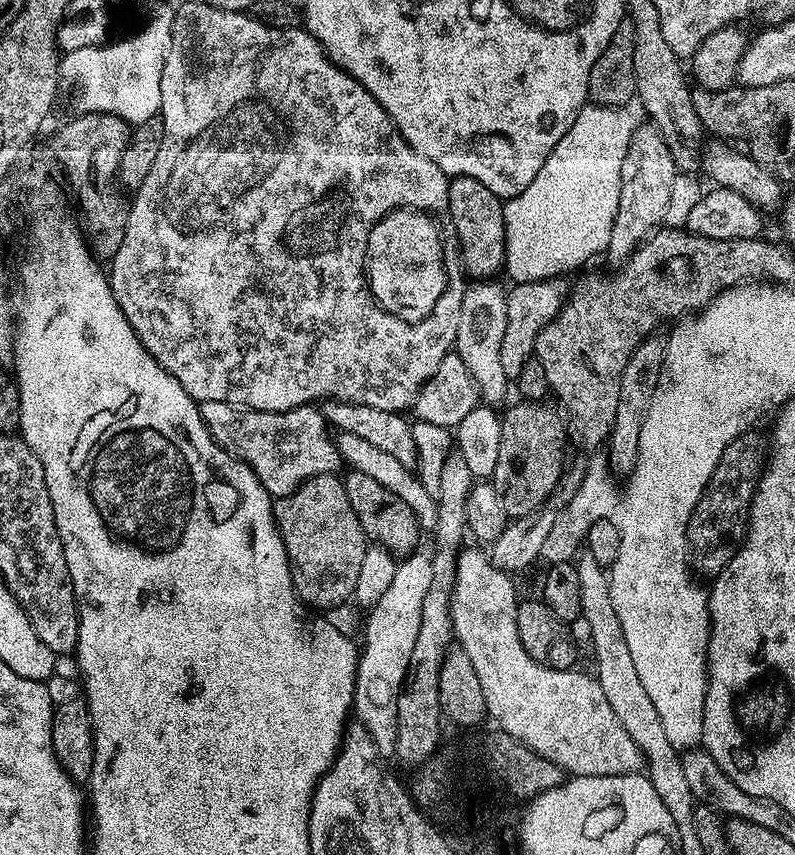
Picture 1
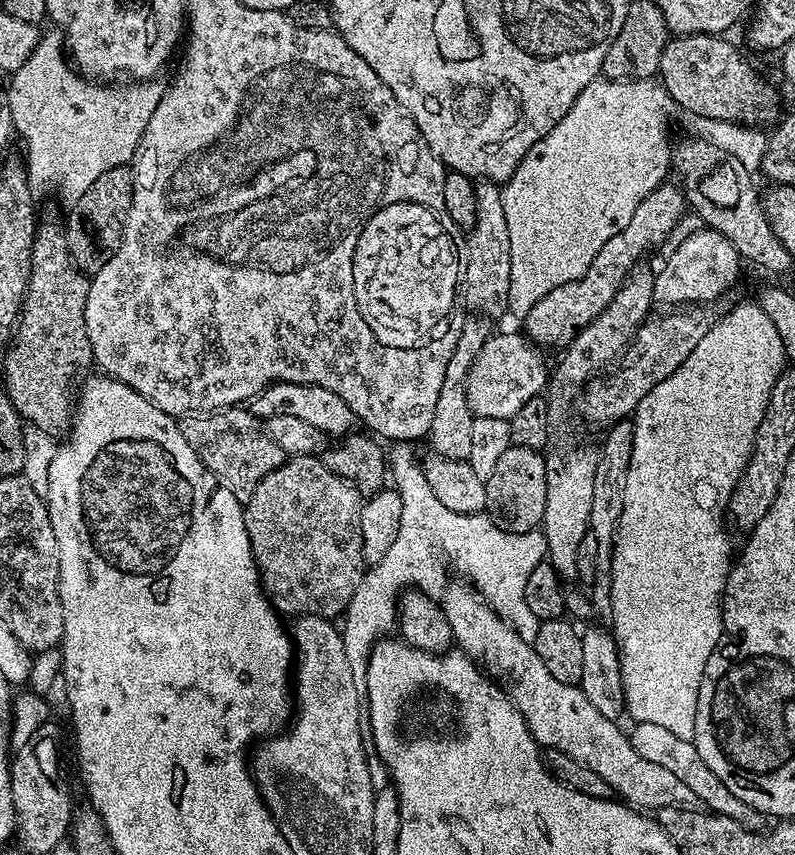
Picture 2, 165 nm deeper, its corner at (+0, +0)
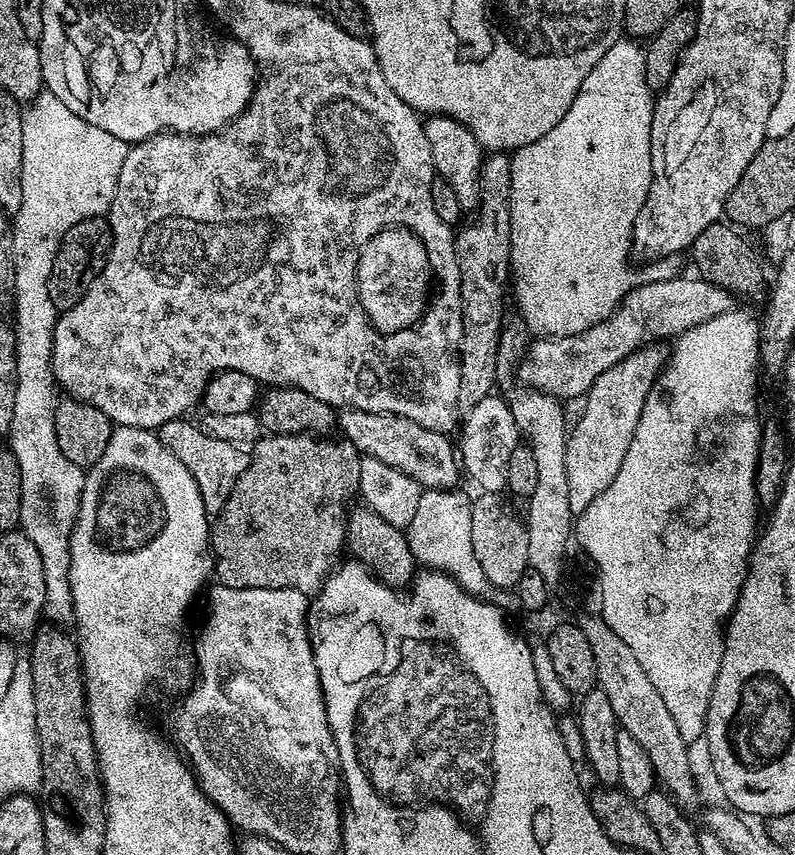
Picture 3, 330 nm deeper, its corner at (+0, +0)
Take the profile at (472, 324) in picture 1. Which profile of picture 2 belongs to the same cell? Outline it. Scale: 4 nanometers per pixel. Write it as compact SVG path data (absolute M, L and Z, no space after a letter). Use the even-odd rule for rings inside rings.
M496 182L476 184L478 214L474 226L467 229L462 248L462 279L458 292L469 313L480 318L505 315L510 294L510 230L506 230L506 210L502 210L501 185Z

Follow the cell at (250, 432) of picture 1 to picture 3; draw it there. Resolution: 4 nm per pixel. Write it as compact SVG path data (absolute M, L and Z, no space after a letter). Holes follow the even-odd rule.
M188 418L171 420L159 428L158 435L161 442L172 451L174 458L178 458L178 462L182 462L186 470L190 470L194 482L198 482L205 510L210 514L219 514L224 508L226 498L230 498L232 487L246 470L249 453L241 445L211 436L199 423L196 424L191 424Z

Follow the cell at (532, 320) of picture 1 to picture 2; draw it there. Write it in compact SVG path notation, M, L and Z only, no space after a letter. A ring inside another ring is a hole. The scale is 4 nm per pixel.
M665 182L659 188L655 188L634 210L634 215L623 230L618 230L602 250L590 262L586 274L574 282L566 282L550 294L541 298L535 306L522 317L523 335L527 336L537 348L563 349L576 337L581 328L585 328L594 317L608 304L608 300L623 284L628 273L641 263L643 254L647 248L656 248L676 228L680 215L686 212L686 201L683 191L675 183Z

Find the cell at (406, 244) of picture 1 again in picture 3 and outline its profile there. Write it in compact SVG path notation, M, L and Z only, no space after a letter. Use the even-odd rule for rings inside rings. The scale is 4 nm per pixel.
M386 228L361 245L356 267L359 302L372 327L381 335L402 332L419 323L428 305L433 282L434 269L424 243L407 228Z

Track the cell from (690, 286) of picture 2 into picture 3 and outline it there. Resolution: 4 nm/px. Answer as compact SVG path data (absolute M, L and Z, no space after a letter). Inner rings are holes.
M649 342L622 358L622 362L610 366L606 374L598 374L583 397L584 409L580 412L580 421L576 429L573 427L567 433L565 446L567 489L573 514L584 512L586 506L590 506L590 502L594 502L594 498L598 498L598 494L602 494L602 490L614 482L614 474L618 474L622 467L626 450L630 450L634 430L638 430L642 406L646 406L646 398L669 359L670 348L667 343Z

